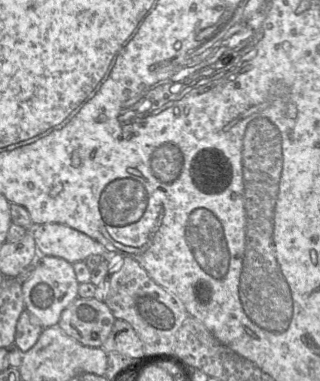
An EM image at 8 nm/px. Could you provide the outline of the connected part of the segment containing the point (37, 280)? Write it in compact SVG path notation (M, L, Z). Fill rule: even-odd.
M38 255L35 268L22 284L25 309L28 310L43 328L58 325L62 311L78 298L79 282L73 264L63 258Z

